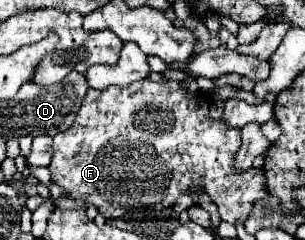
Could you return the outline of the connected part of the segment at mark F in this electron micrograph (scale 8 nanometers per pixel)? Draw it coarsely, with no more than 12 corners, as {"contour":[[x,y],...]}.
{"contour":[[150,78],[90,90],[52,182],[106,218],[206,190],[224,222],[266,196],[240,130]]}

